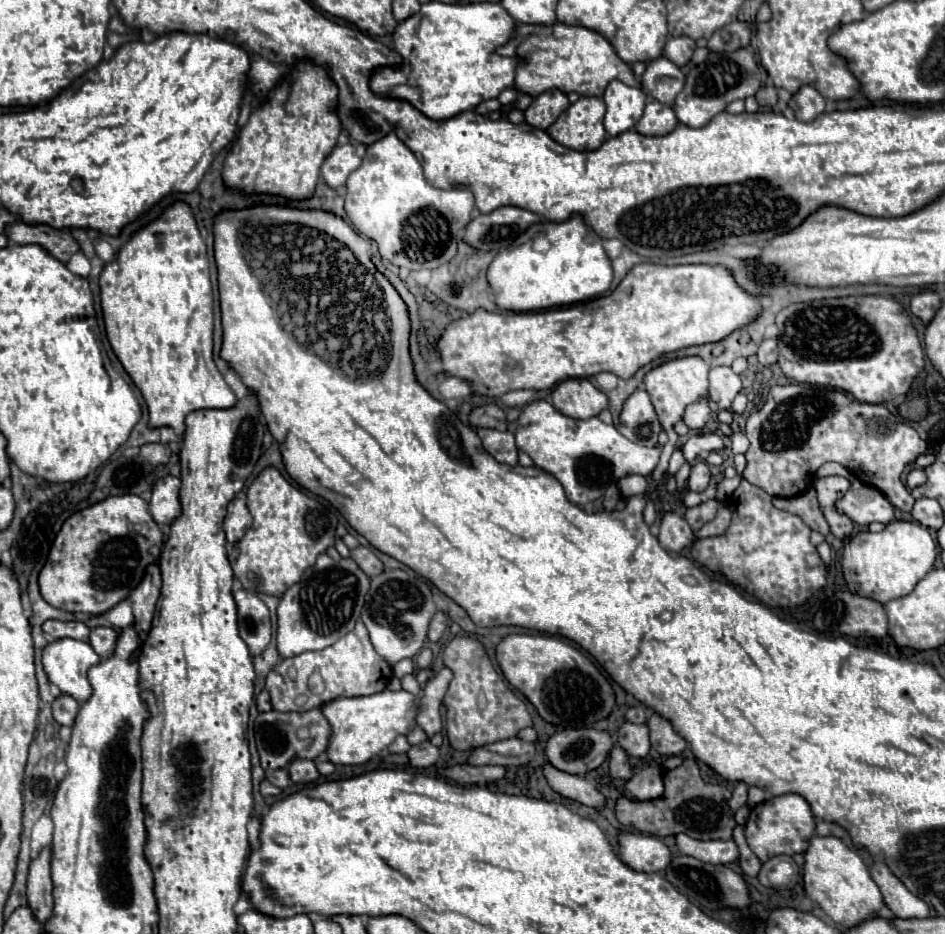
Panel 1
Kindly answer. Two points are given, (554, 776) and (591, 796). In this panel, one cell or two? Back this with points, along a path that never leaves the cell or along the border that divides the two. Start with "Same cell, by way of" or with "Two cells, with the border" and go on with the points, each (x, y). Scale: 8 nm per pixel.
Same cell, by way of (575, 785)

